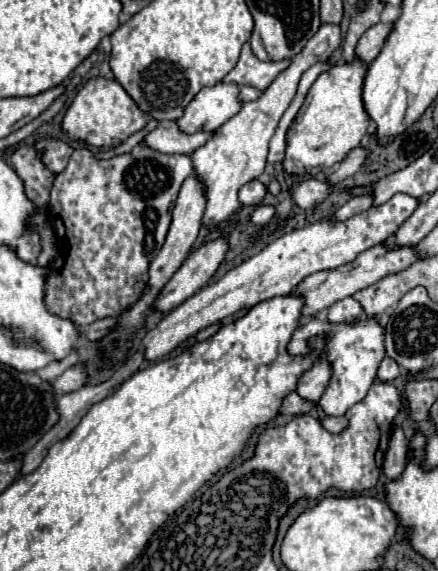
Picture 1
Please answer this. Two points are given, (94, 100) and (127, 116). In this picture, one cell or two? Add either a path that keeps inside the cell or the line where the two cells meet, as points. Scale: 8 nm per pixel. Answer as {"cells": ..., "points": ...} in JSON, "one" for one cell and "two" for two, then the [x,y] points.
{"cells":"one","points":[[113,119],[124,112]]}

